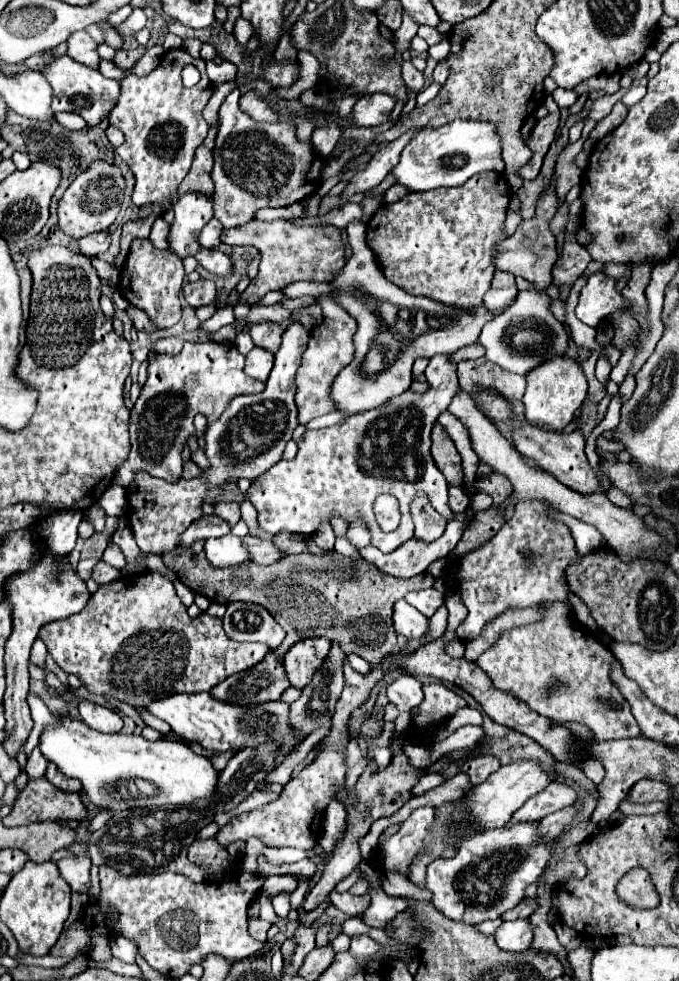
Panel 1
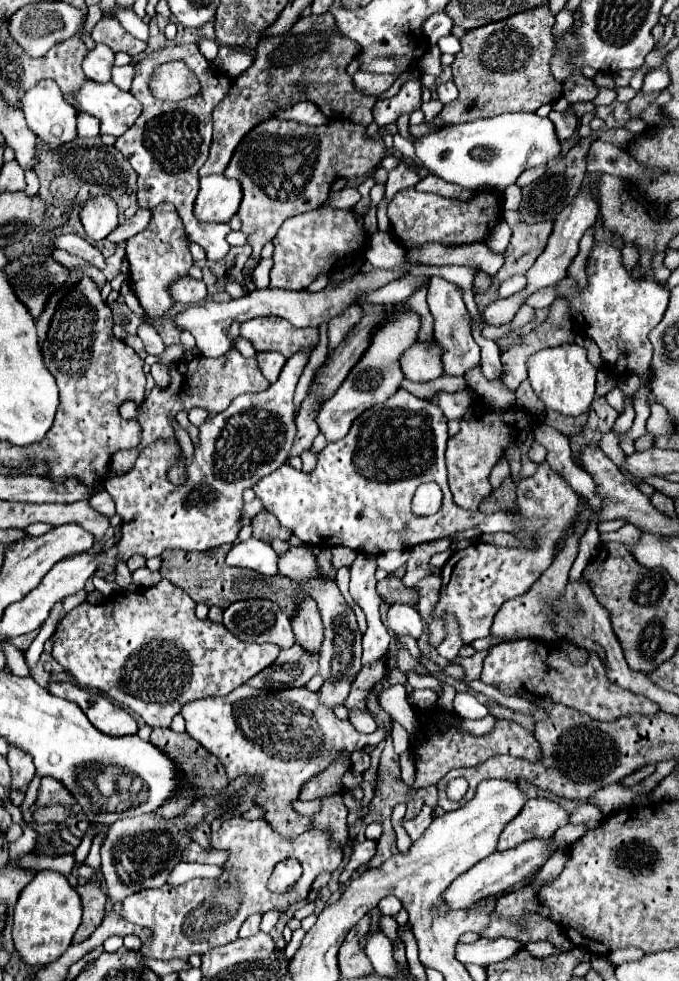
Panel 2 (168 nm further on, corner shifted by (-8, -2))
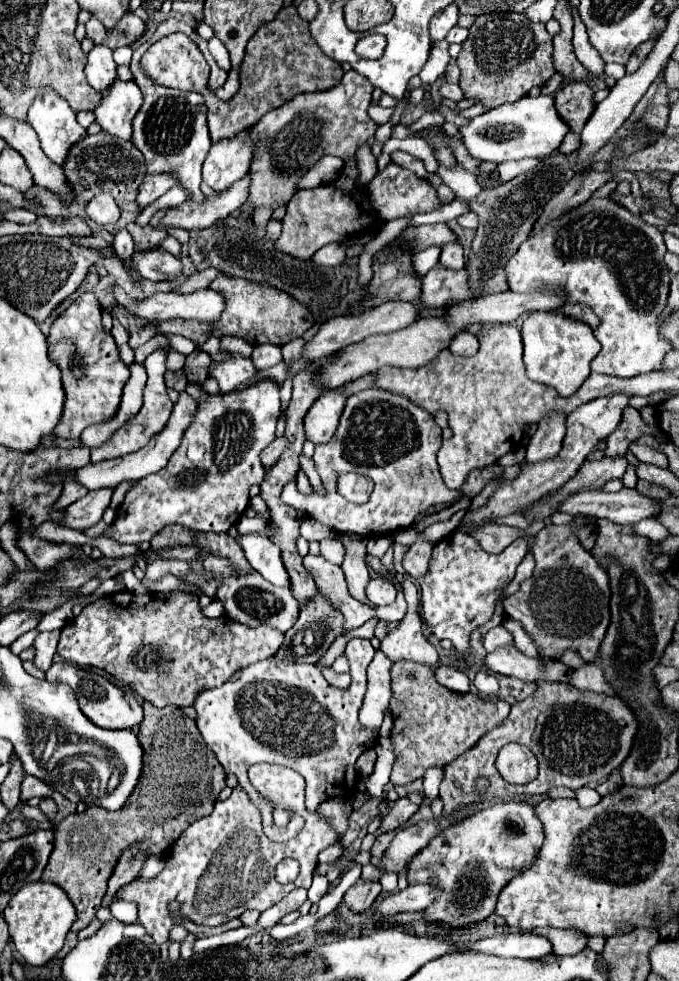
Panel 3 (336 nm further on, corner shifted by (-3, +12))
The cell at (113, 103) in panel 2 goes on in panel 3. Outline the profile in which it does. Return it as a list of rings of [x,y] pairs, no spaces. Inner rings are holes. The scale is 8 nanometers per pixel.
[[[114,82],[108,94],[102,96],[102,104],[94,110],[96,122],[104,132],[130,140],[132,138],[132,120],[142,106],[142,92],[134,82]]]

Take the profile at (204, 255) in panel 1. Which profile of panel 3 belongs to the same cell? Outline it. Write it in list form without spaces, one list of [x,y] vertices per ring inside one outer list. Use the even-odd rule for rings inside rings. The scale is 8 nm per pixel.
[[[168,18],[164,20],[158,30],[140,46],[134,48],[134,56],[132,56],[132,64],[130,70],[134,74],[134,80],[138,84],[138,88],[144,94],[144,104],[138,112],[138,118],[134,118],[134,136],[132,142],[134,146],[144,154],[146,158],[146,166],[148,166],[148,174],[158,174],[158,172],[174,172],[180,178],[180,184],[186,186],[186,190],[190,192],[190,200],[204,200],[204,194],[200,190],[200,172],[202,172],[202,164],[208,156],[208,150],[212,146],[210,134],[208,134],[208,126],[206,126],[206,104],[204,104],[204,96],[198,92],[182,92],[182,90],[174,90],[174,88],[164,88],[160,84],[156,84],[140,66],[140,58],[146,52],[146,48],[150,48],[154,42],[158,42],[158,38],[164,38],[168,34],[174,32],[184,32],[186,36],[190,36],[198,48],[202,50],[202,54],[206,54],[206,60],[210,64],[210,80],[208,80],[208,88],[214,90],[216,86],[222,86],[226,82],[226,72],[222,68],[216,66],[214,58],[208,52],[208,42],[196,34],[196,30],[192,26],[188,26],[182,20],[176,18]]]

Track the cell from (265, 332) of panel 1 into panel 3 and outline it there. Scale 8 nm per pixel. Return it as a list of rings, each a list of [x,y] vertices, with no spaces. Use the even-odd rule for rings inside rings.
[[[218,274],[216,280],[210,284],[212,290],[220,292],[226,300],[226,306],[222,310],[222,316],[218,322],[214,324],[204,324],[198,320],[166,320],[166,322],[158,322],[158,330],[160,332],[172,332],[172,334],[182,334],[186,338],[190,338],[196,346],[202,346],[210,336],[222,338],[222,336],[236,336],[236,338],[244,338],[248,344],[256,346],[256,344],[276,344],[276,346],[284,346],[294,338],[300,338],[308,328],[314,326],[314,320],[308,312],[306,306],[298,304],[298,300],[294,300],[292,296],[288,296],[282,290],[276,290],[272,286],[260,284],[260,282],[250,282],[244,278],[236,278],[236,276],[228,276],[228,274]]]

